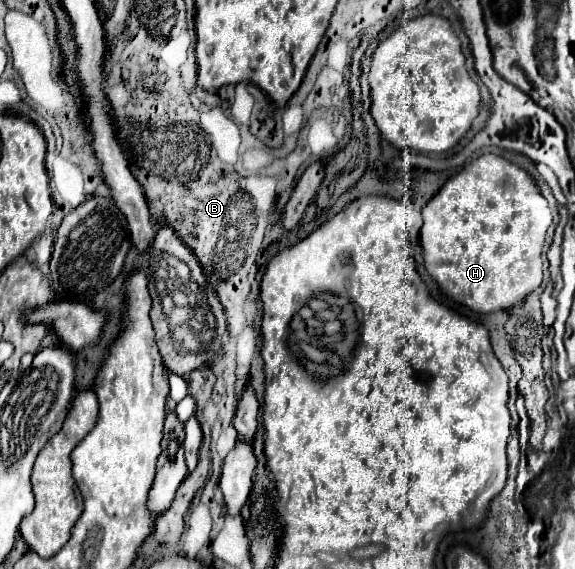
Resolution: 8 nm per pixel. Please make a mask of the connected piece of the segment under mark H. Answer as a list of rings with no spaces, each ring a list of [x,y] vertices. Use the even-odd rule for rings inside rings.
[[[480,155],[460,173],[450,177],[442,189],[422,209],[424,225],[420,243],[426,271],[448,297],[476,313],[512,309],[542,283],[542,245],[552,223],[552,211],[534,179],[518,165],[500,155]]]

